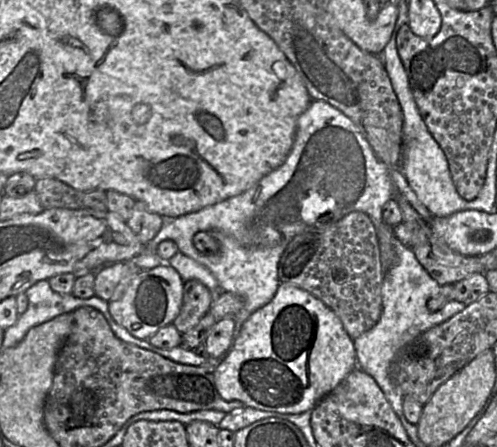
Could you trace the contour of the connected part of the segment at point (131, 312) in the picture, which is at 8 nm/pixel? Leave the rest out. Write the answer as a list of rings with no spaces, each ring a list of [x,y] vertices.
[[[168,262],[150,270],[141,270],[131,280],[119,300],[108,302],[109,312],[114,321],[132,336],[148,339],[160,328],[172,324],[179,315],[183,302],[184,283],[180,274]]]

